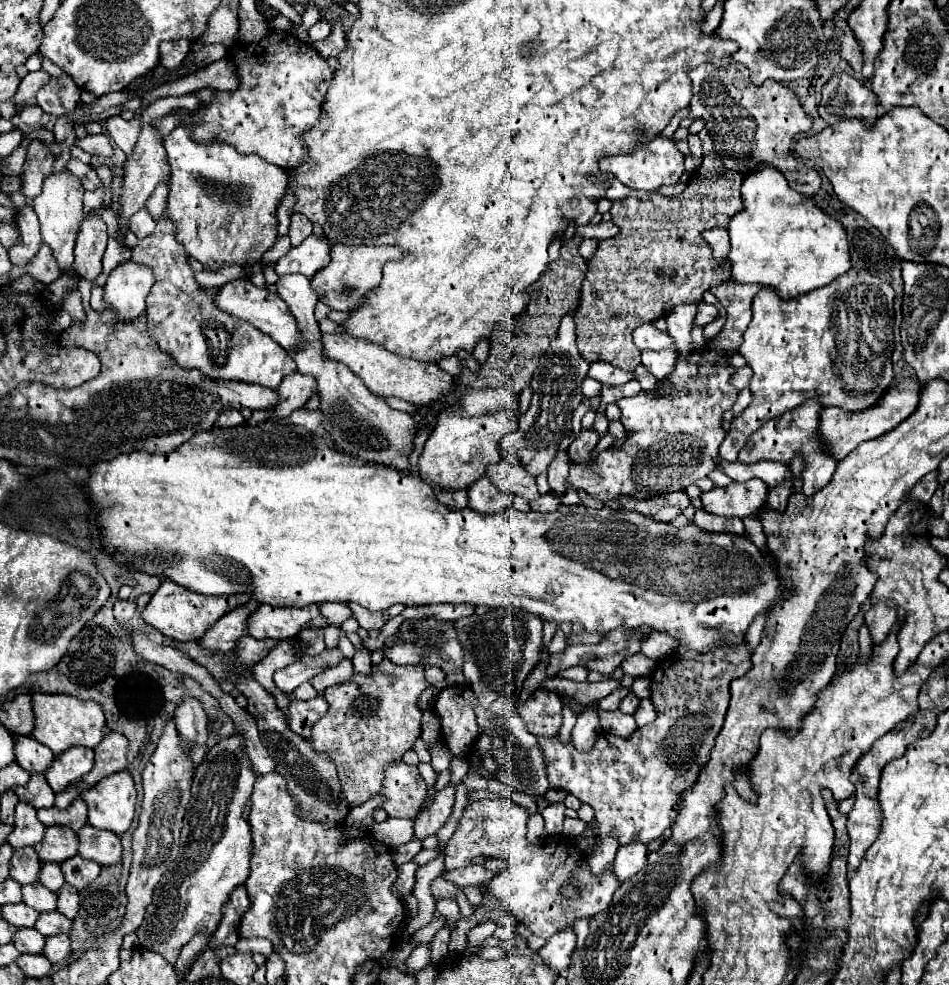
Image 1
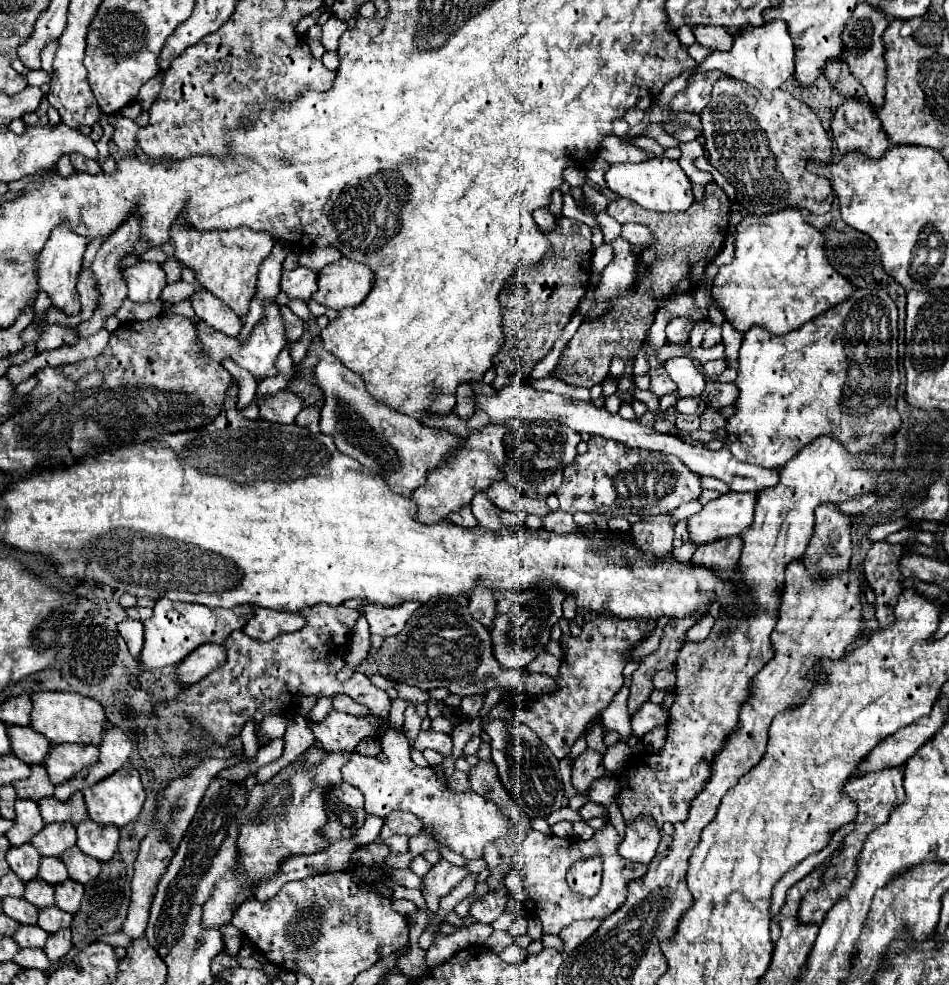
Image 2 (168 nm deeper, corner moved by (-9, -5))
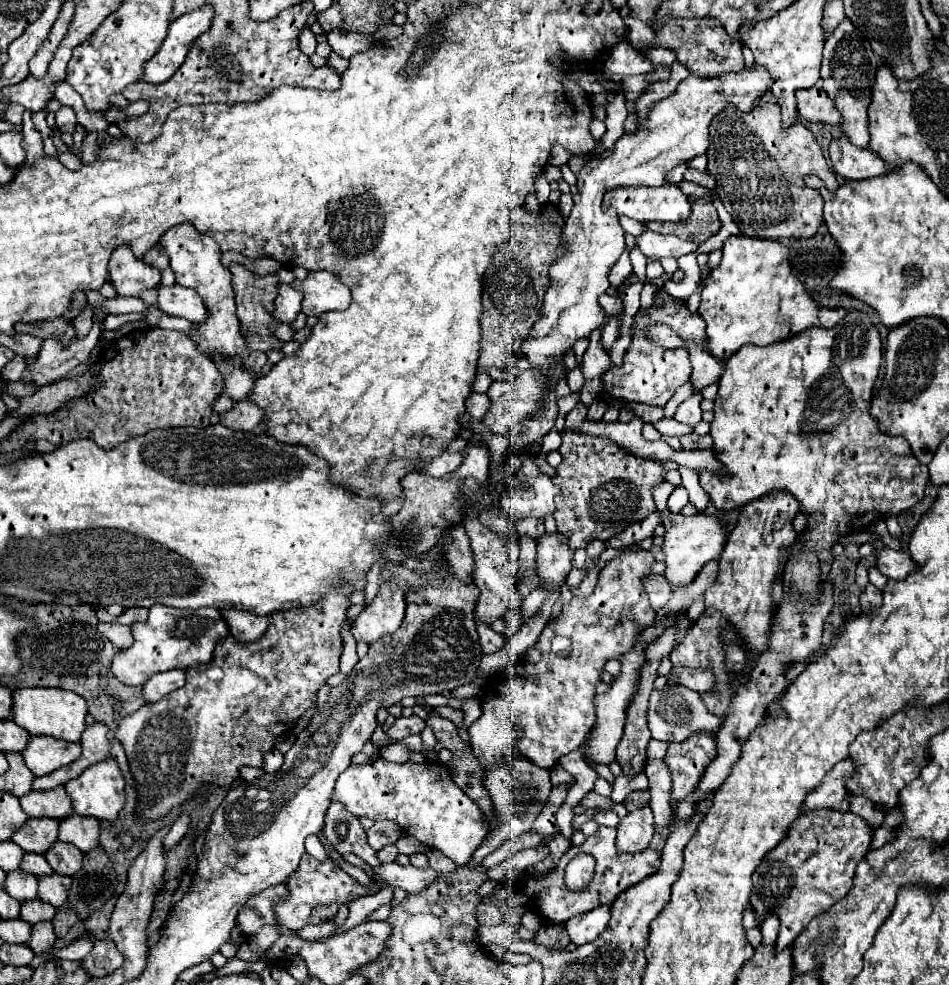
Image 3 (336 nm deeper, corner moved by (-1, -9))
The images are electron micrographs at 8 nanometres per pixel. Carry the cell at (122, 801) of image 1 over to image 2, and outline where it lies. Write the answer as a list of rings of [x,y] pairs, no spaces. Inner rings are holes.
[[[126,766],[126,768],[116,770],[114,774],[100,780],[98,784],[84,788],[82,794],[84,794],[86,806],[88,806],[88,814],[90,814],[90,818],[94,822],[98,822],[98,824],[114,824],[118,828],[134,822],[136,816],[142,810],[144,800],[146,800],[146,792],[142,788],[140,774],[138,774],[138,770],[134,766]]]

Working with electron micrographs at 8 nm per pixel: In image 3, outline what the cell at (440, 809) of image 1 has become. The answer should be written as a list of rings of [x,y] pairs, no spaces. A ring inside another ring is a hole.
[[[380,820],[368,830],[368,844],[374,850],[380,850],[388,844],[394,844],[400,838],[400,834],[402,834],[402,830],[400,830],[400,826],[396,826],[396,822]]]

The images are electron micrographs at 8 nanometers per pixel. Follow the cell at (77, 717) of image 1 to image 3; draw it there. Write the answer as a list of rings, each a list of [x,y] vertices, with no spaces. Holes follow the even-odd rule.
[[[22,688],[14,692],[14,722],[32,736],[52,736],[66,742],[80,742],[86,730],[88,702],[62,688]]]

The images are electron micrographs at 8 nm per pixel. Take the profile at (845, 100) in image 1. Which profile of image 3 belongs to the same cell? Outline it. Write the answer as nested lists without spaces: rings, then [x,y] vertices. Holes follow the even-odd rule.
[[[844,134],[838,140],[830,142],[828,154],[834,172],[846,180],[872,178],[888,172],[886,162],[878,154],[874,154],[872,150],[860,150],[858,146],[852,146],[852,142],[844,138]]]

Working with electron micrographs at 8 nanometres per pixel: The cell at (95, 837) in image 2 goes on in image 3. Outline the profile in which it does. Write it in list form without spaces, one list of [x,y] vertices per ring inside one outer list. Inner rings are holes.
[[[72,814],[60,820],[60,840],[74,844],[86,854],[98,848],[100,844],[100,822],[96,822],[96,818],[84,818]]]

